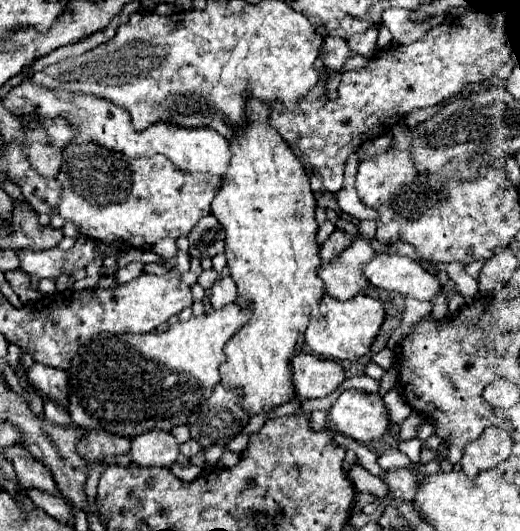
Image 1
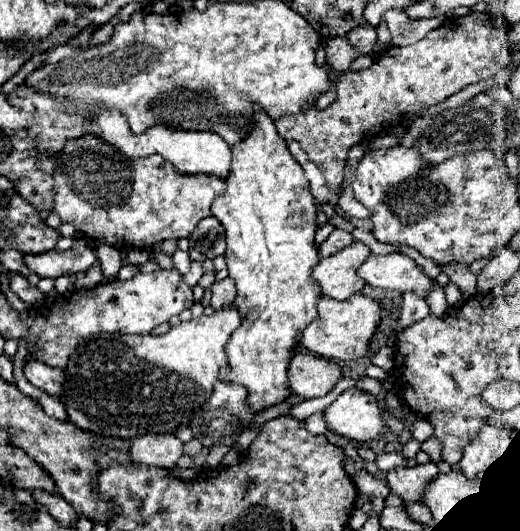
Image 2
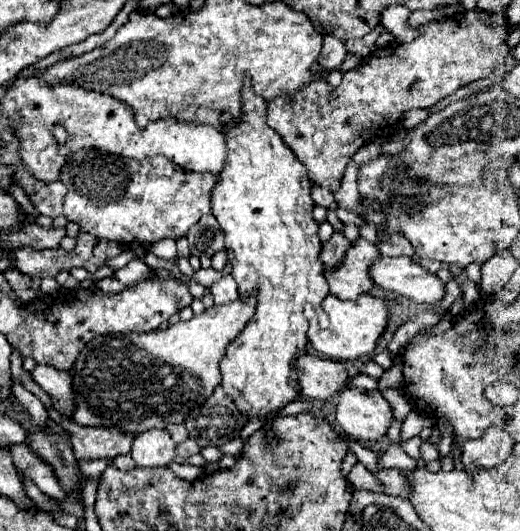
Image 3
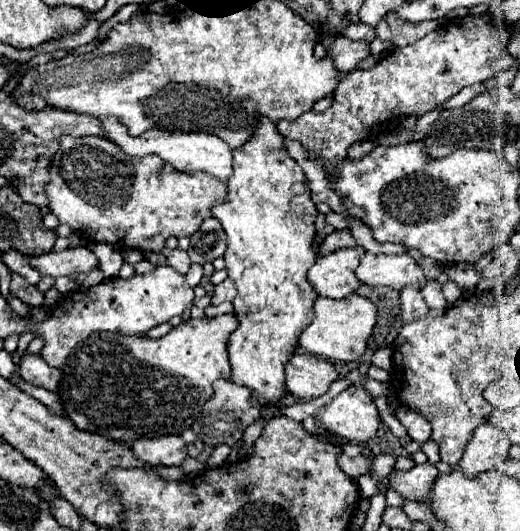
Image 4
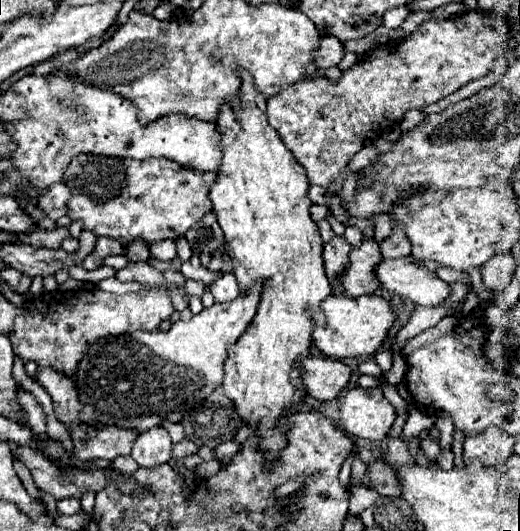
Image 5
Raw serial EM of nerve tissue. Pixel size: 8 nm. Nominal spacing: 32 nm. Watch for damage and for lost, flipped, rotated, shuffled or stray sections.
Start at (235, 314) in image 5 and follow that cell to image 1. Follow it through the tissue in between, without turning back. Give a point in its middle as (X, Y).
(127, 384)

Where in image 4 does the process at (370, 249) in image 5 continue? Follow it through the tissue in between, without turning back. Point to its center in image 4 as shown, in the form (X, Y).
(334, 276)

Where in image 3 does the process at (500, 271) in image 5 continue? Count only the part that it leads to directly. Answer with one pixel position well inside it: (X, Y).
(496, 274)

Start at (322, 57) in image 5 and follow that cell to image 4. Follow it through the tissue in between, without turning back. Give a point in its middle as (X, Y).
(345, 55)

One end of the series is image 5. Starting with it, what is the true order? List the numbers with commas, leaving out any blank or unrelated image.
5, 3, 1, 2, 4

